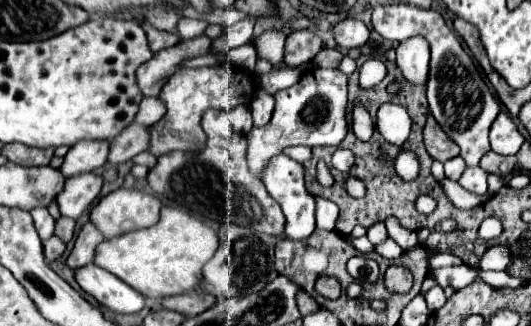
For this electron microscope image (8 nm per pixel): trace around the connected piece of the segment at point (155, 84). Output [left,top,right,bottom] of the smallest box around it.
[136,34,212,98]

